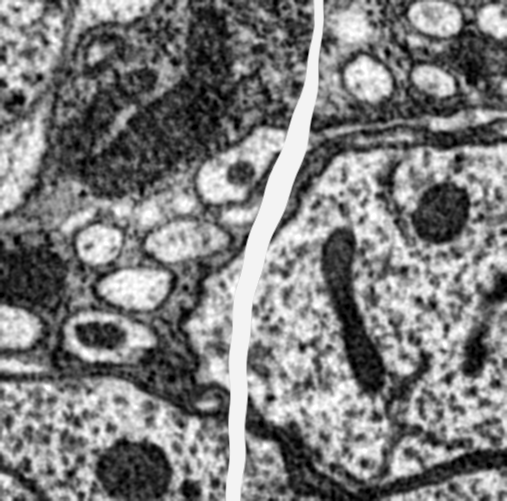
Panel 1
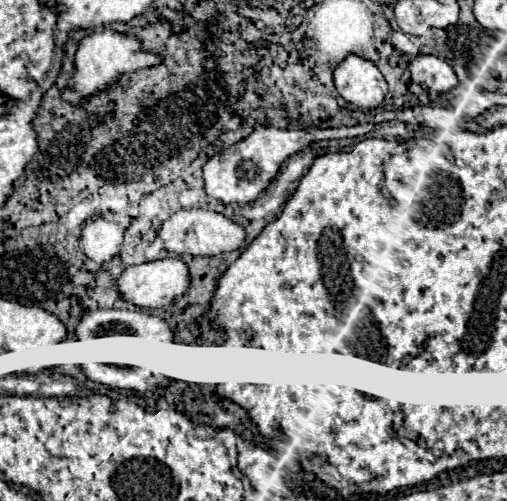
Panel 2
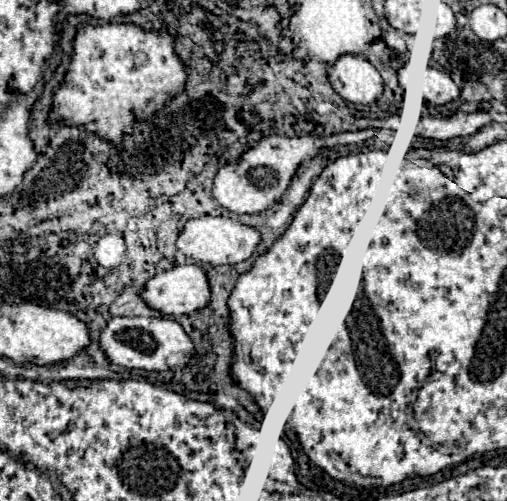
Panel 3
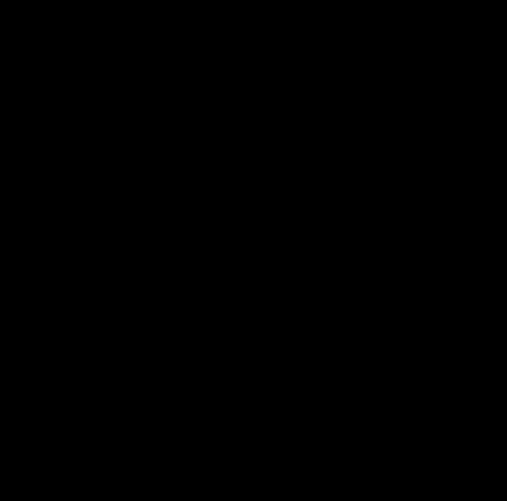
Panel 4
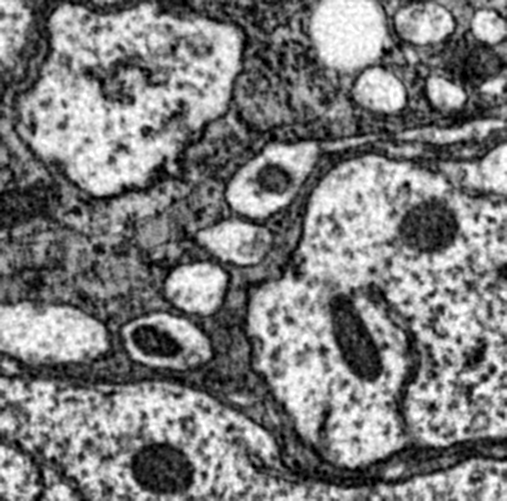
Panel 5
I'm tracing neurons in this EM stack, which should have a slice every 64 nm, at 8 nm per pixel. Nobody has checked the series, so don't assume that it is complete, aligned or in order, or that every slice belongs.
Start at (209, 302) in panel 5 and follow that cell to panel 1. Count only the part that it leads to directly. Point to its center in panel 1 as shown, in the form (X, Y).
(133, 290)

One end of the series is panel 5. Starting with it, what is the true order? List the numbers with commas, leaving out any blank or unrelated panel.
5, 3, 2, 1

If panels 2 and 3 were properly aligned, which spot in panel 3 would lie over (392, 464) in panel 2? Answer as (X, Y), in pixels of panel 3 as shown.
(397, 461)

